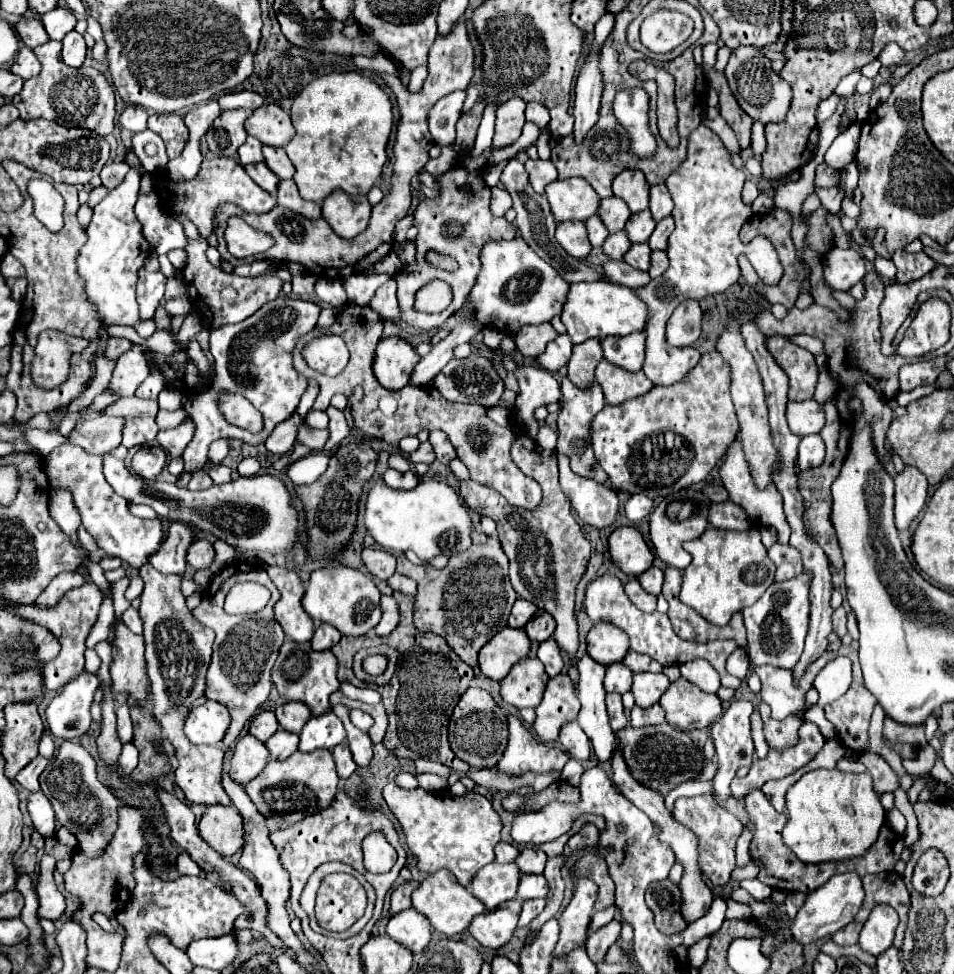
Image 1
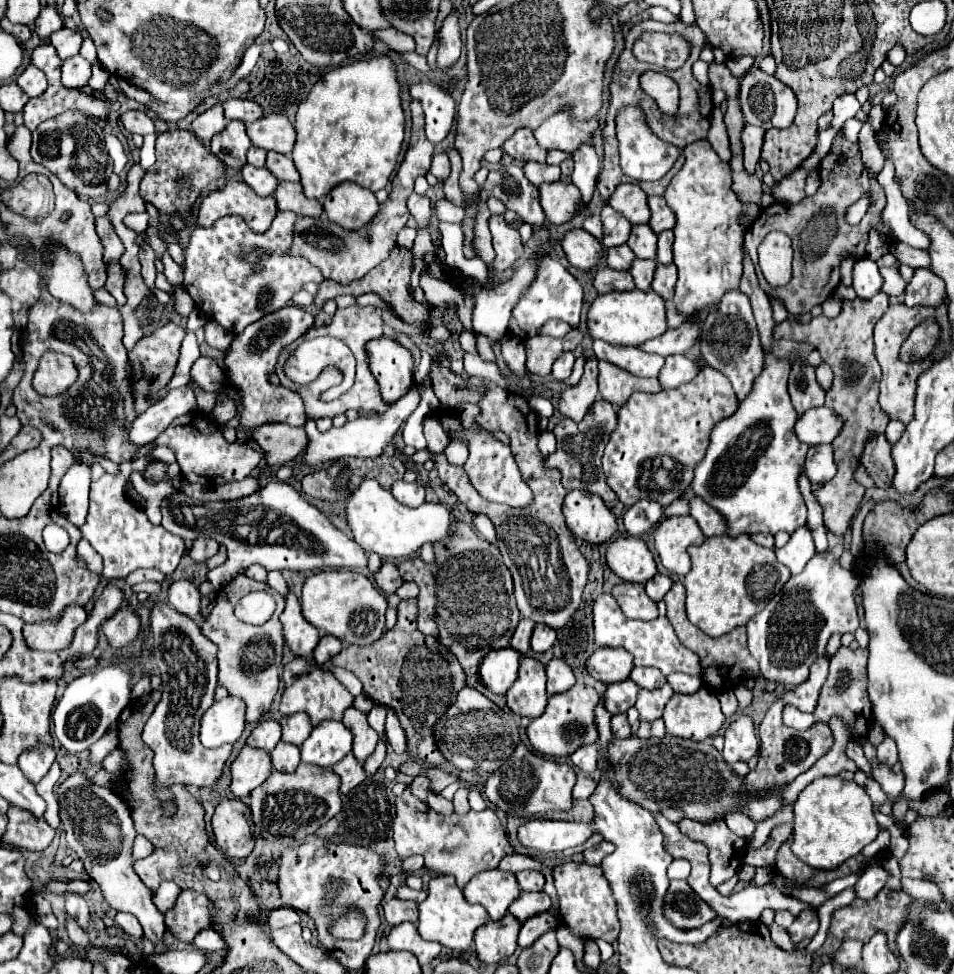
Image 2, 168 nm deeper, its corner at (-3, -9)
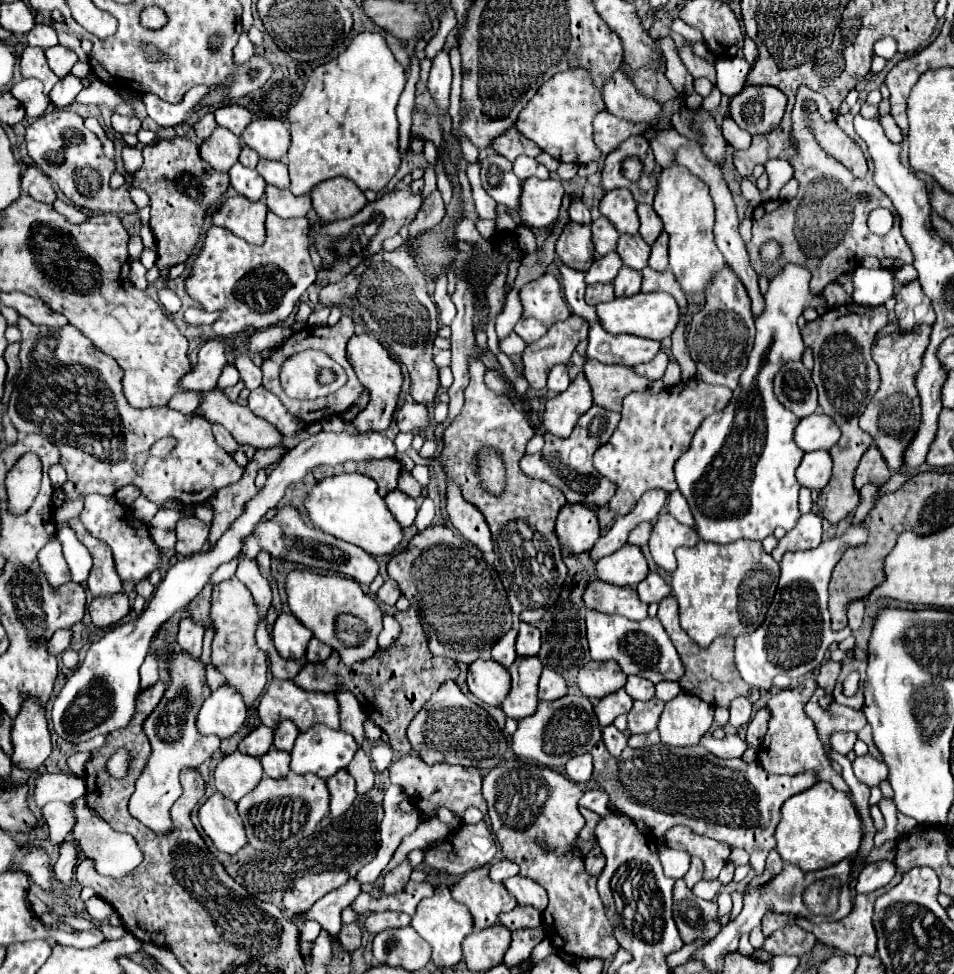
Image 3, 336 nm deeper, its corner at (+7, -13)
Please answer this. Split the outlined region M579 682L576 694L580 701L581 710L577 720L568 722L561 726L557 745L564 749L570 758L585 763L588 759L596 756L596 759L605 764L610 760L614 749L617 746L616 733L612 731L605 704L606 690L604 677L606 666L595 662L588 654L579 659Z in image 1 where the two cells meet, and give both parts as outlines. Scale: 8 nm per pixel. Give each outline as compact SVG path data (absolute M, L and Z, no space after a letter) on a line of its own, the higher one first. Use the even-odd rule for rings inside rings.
M588 654L583 655L576 665L578 665L580 677L576 694L581 705L576 721L581 729L583 729L583 732L587 734L587 737L589 737L593 756L596 756L598 761L605 764L610 760L617 746L616 733L611 729L605 704L606 690L604 677L606 675L606 666L595 662Z
M576 720L563 724L559 730L557 745L564 749L570 758L585 763L592 758L592 746Z

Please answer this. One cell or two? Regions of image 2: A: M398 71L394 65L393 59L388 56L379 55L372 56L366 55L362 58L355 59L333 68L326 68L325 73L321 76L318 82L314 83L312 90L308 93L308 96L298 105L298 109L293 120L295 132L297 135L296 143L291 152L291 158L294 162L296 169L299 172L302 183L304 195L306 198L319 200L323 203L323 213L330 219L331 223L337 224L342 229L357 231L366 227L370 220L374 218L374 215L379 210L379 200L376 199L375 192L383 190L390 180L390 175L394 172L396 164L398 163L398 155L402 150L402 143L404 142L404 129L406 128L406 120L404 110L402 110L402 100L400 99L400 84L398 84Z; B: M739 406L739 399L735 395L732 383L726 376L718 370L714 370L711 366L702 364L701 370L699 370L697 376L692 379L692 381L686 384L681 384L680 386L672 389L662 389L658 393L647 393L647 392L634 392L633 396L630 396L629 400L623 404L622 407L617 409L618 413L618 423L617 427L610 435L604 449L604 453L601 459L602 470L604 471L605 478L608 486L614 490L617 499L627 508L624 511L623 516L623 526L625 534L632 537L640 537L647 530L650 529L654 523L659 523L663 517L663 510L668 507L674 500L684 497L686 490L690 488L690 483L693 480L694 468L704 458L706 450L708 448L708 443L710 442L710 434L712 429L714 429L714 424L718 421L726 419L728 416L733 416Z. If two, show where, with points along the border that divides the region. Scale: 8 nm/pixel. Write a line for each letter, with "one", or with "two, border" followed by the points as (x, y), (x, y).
A: two, border (374, 193), (358, 183), (347, 180), (338, 183), (322, 201)
B: two, border (664, 507), (653, 499), (642, 498), (627, 508)

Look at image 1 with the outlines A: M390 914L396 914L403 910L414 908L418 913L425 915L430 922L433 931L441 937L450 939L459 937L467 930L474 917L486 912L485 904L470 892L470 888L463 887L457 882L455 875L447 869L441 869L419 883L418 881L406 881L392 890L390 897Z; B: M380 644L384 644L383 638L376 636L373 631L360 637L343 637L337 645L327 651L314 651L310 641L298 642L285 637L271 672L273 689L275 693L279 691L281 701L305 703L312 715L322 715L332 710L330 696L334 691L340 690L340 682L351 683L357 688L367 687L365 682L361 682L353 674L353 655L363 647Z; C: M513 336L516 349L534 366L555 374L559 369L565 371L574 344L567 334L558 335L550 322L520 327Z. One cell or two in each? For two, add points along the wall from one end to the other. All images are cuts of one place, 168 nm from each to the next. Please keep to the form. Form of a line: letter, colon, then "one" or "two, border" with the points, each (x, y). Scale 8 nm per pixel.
A: two, border (420, 883), (411, 894), (412, 907)
B: two, border (331, 650), (337, 661), (336, 677), (340, 681)
C: two, border (558, 336), (553, 338), (532, 360)

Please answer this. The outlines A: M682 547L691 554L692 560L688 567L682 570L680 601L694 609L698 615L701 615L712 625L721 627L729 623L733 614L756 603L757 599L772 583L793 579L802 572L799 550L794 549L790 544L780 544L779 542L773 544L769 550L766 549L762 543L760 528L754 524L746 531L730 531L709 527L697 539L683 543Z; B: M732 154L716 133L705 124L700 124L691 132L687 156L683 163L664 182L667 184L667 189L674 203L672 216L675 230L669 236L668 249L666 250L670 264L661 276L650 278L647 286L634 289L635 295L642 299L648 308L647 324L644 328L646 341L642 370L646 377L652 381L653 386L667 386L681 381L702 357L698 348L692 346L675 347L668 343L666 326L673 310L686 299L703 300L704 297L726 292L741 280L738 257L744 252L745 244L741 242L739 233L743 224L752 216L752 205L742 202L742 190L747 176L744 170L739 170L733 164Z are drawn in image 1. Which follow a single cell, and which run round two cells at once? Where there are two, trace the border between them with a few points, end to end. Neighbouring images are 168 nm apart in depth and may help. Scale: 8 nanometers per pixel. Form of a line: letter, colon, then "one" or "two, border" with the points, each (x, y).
A: two, border (767, 549), (766, 554), (775, 569), (774, 581)
B: one

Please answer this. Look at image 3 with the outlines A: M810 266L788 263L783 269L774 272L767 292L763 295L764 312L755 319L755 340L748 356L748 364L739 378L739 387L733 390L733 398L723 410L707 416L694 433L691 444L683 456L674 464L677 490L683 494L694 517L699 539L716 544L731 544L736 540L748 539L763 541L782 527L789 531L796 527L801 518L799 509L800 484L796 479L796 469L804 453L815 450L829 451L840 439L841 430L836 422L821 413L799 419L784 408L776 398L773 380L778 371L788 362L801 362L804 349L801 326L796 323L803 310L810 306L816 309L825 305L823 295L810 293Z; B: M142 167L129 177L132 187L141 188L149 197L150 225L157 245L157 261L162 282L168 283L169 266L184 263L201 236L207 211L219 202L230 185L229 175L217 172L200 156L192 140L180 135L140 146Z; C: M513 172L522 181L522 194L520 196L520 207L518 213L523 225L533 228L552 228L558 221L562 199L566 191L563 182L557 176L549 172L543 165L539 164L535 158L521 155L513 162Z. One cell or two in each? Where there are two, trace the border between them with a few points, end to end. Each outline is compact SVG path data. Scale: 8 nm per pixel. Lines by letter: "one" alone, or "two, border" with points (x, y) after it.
A: two, border (800, 419), (795, 425), (792, 438), (804, 452)
B: one
C: two, border (552, 174), (546, 179), (533, 176), (522, 181)

